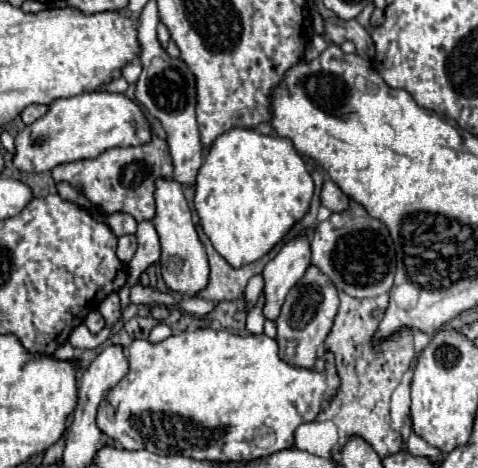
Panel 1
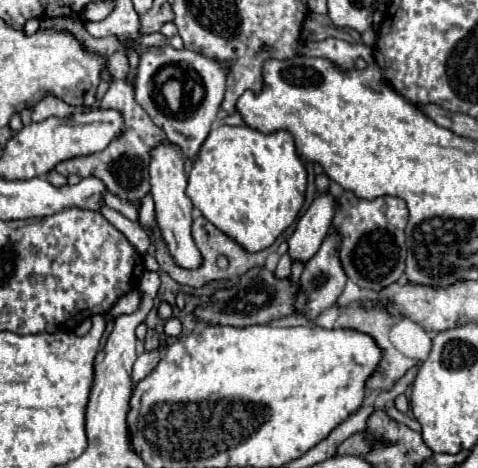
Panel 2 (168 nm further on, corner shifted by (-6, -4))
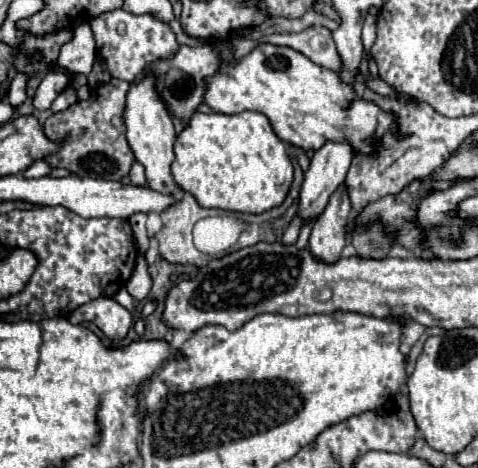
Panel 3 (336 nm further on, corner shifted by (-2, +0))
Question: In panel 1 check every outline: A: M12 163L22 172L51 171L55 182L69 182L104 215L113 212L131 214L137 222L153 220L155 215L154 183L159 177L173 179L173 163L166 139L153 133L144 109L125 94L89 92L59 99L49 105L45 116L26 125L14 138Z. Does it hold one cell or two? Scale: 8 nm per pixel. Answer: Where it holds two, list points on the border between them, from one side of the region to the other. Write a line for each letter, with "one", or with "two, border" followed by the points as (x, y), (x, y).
A: two, border (153, 133), (144, 143), (110, 147), (94, 157), (60, 163), (50, 170)

